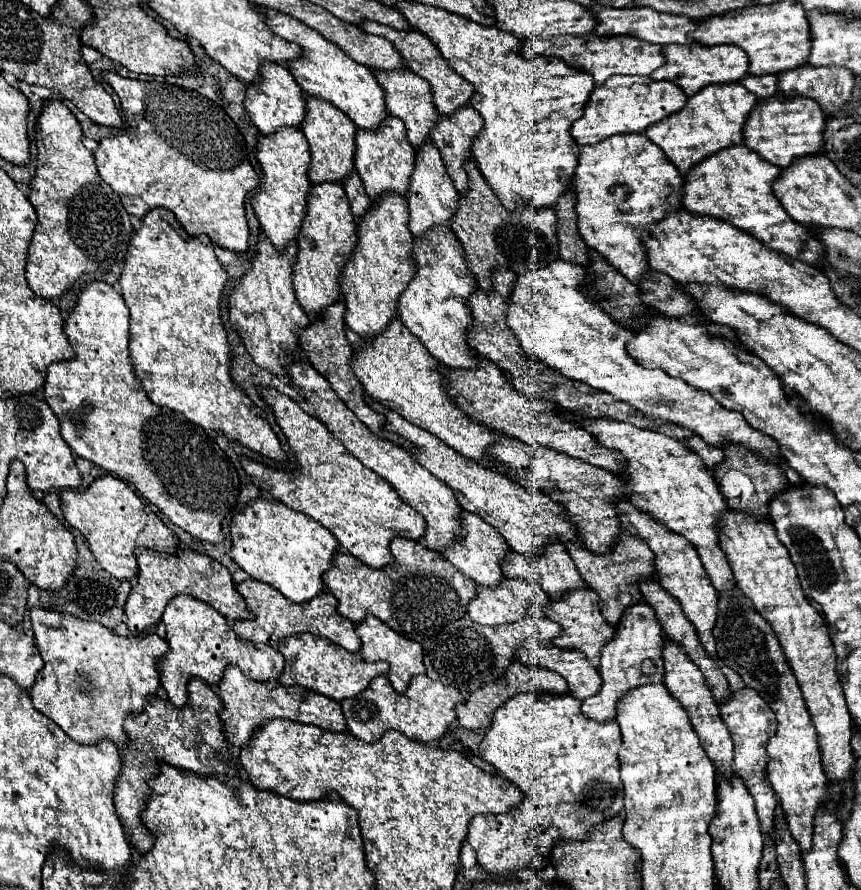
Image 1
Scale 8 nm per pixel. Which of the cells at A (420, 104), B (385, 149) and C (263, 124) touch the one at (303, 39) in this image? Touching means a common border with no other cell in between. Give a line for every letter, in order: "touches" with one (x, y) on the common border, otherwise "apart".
A: touches (383, 91)
B: touches (376, 127)
C: touches (295, 80)

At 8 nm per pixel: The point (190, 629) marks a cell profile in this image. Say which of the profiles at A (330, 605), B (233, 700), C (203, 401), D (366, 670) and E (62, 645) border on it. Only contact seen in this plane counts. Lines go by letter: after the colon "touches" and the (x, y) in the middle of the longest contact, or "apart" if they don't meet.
A: touches (249, 640)
B: touches (243, 675)
C: apart
D: touches (284, 661)
E: touches (161, 658)

